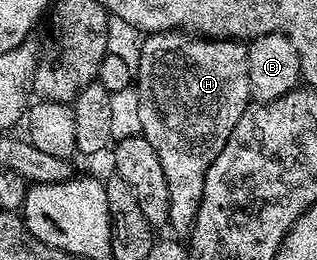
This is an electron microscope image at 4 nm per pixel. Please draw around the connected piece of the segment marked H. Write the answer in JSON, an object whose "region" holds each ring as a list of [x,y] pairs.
{"region":[[[156,31],[143,41],[141,57],[137,68],[137,90],[141,109],[143,136],[157,149],[161,157],[161,169],[165,169],[165,181],[169,189],[170,230],[183,237],[191,230],[191,223],[197,217],[201,205],[201,193],[205,189],[205,173],[209,165],[221,153],[229,133],[241,121],[241,113],[252,102],[249,85],[248,44],[234,39],[204,39],[181,31]]]}

